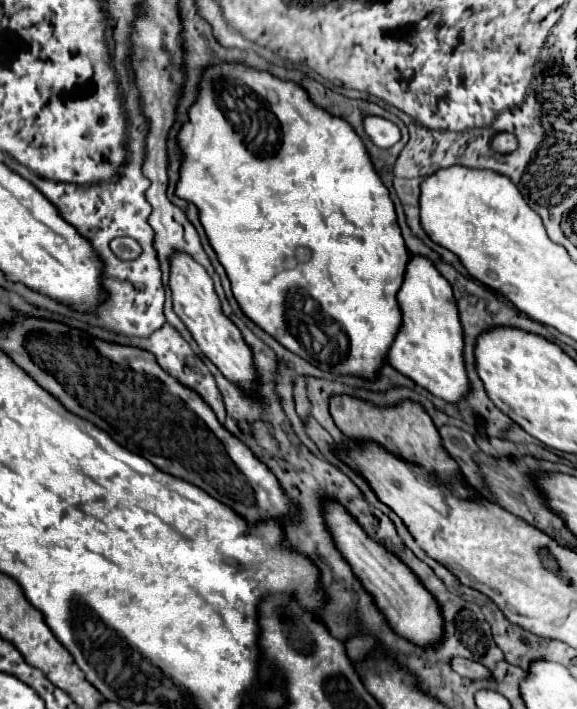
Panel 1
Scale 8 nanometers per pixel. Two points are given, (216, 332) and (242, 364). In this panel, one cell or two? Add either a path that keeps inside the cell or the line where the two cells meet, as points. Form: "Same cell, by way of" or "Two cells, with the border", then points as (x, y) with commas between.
Same cell, by way of (225, 349)

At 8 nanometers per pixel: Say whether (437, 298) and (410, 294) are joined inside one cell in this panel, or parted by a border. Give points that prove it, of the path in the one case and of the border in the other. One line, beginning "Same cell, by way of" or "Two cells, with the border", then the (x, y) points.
Same cell, by way of (429, 301), (413, 293)

